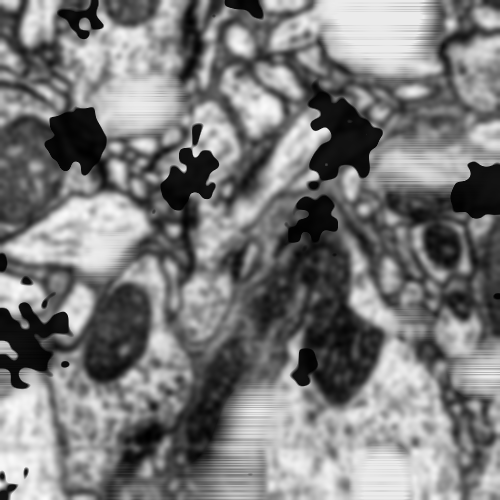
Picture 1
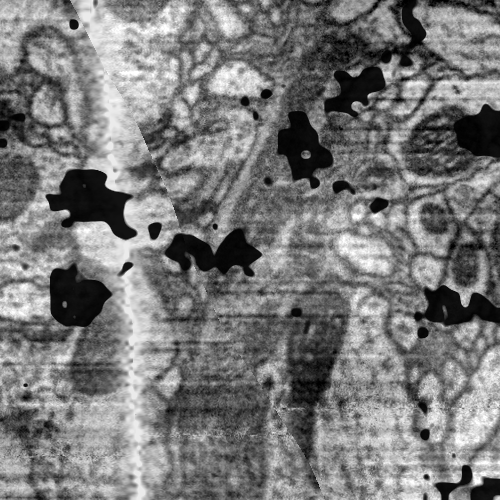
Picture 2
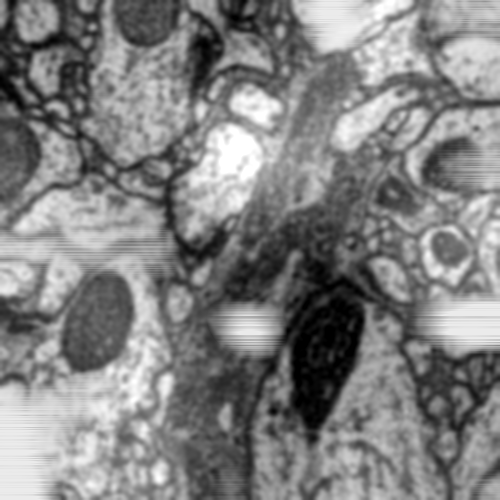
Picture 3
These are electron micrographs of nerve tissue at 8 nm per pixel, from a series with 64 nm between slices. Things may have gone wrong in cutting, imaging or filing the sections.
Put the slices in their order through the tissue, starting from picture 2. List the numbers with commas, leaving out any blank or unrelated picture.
2, 3, 1

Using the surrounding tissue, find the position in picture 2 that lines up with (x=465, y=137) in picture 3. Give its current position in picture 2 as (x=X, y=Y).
(x=458, y=113)

